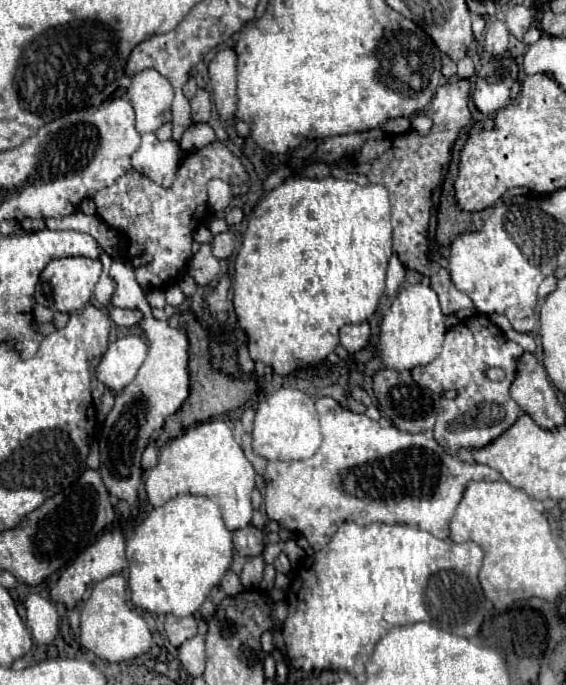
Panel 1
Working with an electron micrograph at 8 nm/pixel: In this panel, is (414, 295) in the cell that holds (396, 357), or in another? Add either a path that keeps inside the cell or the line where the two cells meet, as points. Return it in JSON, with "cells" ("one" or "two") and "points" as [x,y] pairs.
{"cells":"one","points":[[397,363],[408,349]]}

